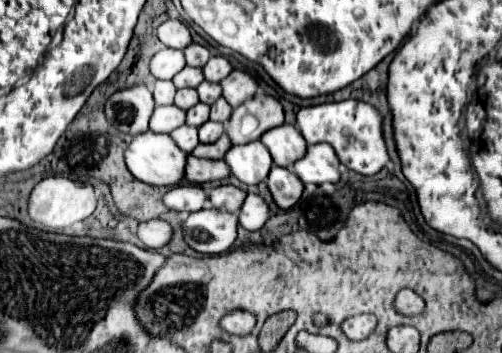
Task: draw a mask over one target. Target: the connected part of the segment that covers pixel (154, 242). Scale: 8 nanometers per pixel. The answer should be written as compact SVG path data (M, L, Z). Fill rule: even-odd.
M157 218L157 220L149 220L149 222L141 222L137 236L147 248L157 250L157 248L169 244L169 240L173 238L173 228L169 222Z

